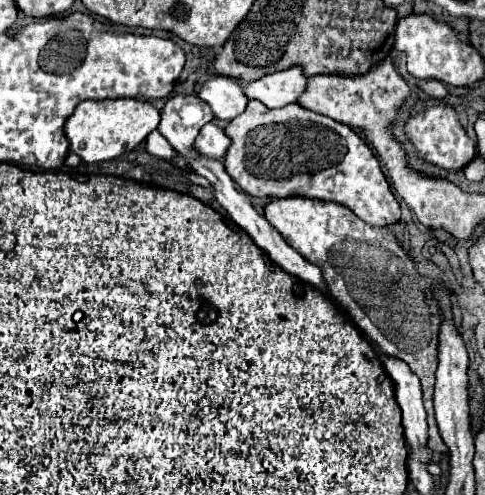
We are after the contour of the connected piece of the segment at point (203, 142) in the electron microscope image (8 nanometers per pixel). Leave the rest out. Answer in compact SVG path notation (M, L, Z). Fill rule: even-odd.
M207 123L201 127L195 139L195 151L199 157L221 161L229 149L229 143L231 139L223 133L223 129L219 129L215 123Z

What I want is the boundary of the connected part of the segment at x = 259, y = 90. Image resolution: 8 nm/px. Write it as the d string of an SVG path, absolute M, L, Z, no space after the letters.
M289 67L285 71L271 73L267 77L261 77L245 87L245 95L249 99L257 99L265 103L267 107L285 107L291 103L297 103L297 99L305 93L307 75L301 71L301 67Z

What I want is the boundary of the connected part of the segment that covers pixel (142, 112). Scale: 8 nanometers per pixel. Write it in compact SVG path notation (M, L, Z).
M137 99L83 101L67 119L65 135L69 139L73 153L77 153L85 163L97 163L117 159L119 155L133 151L157 125L159 111L149 101Z

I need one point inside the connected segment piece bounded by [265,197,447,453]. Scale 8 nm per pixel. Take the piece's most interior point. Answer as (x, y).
(368, 273)

